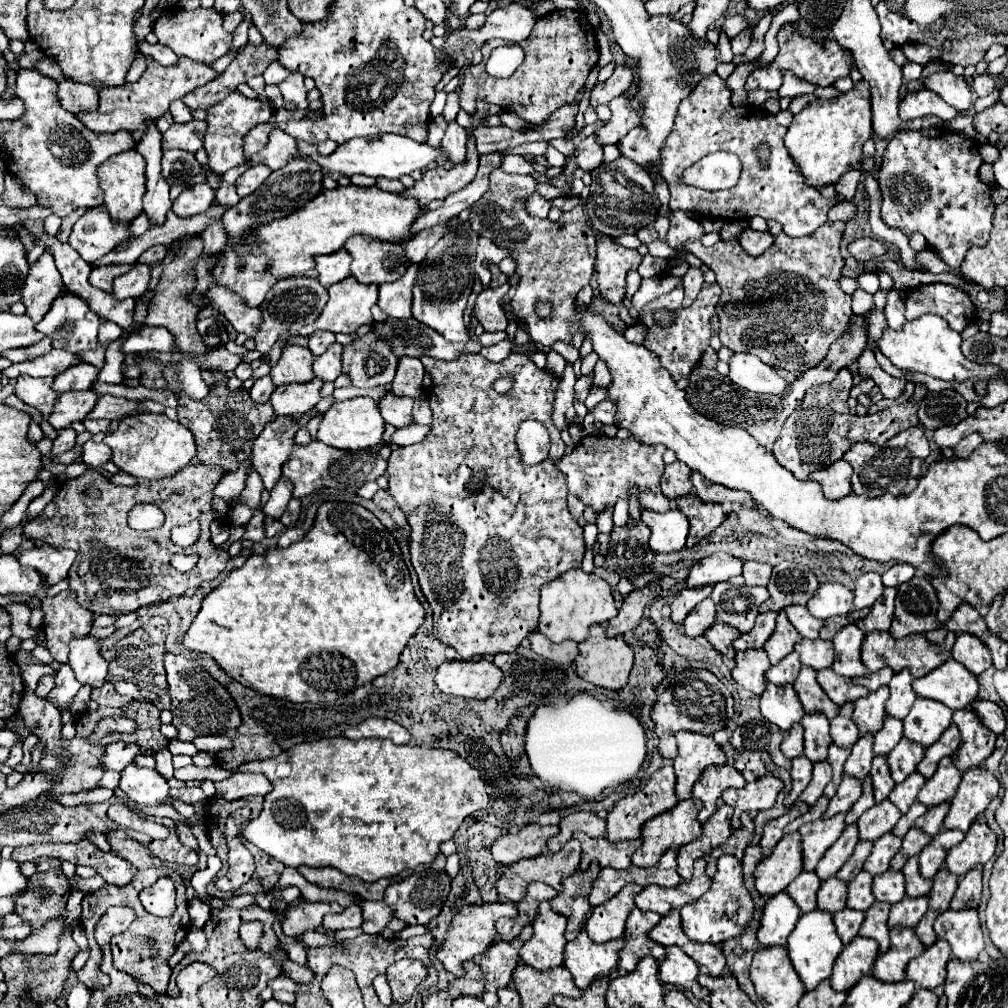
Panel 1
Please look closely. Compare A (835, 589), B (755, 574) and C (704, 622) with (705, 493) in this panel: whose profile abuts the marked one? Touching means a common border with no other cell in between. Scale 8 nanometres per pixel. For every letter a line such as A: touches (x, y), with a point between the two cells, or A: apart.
A: apart
B: apart
C: apart

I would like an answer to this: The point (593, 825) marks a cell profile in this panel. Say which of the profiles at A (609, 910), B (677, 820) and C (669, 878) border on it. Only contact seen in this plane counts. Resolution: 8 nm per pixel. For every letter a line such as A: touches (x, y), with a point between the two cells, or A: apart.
A: apart
B: apart
C: apart

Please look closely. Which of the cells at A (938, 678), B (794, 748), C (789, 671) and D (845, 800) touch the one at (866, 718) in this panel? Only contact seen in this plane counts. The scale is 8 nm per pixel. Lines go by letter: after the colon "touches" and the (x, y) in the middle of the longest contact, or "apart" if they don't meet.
A: apart
B: apart
C: apart
D: apart

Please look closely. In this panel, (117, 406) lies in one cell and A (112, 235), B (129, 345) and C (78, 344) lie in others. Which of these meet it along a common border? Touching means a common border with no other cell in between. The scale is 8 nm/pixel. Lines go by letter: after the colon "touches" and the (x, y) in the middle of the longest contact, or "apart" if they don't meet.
A: apart
B: apart
C: apart

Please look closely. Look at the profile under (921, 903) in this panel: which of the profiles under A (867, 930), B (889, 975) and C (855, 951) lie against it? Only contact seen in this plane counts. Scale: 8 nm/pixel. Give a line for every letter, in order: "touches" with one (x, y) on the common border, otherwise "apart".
A: touches (887, 917)
B: touches (903, 926)
C: apart

